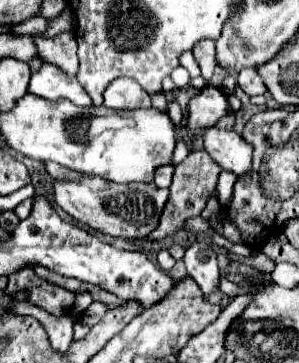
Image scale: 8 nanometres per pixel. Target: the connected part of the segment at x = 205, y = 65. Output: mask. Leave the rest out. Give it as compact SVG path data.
M202 40L198 42L198 46L194 46L194 58L202 70L202 76L206 80L212 78L214 66L216 66L216 48L214 48L214 40Z

